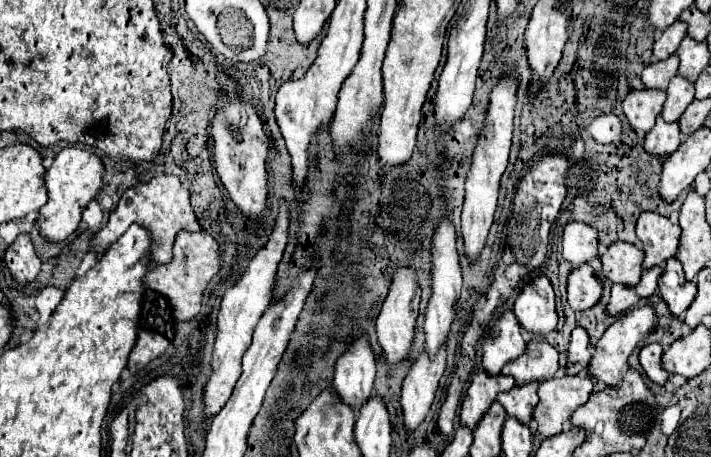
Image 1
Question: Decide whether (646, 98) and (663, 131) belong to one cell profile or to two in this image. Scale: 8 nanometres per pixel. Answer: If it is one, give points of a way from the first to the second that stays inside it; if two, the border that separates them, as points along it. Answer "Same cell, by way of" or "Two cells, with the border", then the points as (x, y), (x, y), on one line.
Two cells, with the border (644, 138), (645, 135), (654, 127), (657, 117), (661, 115)

